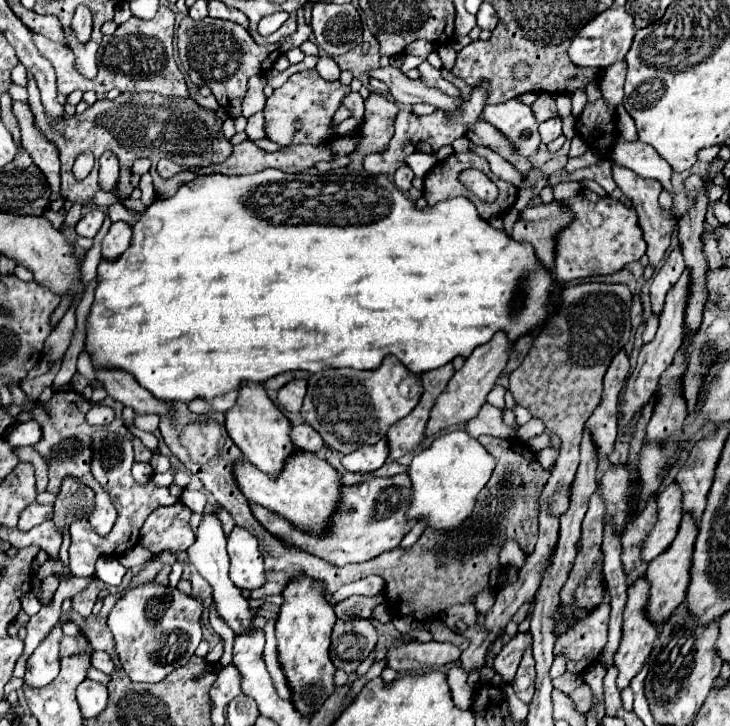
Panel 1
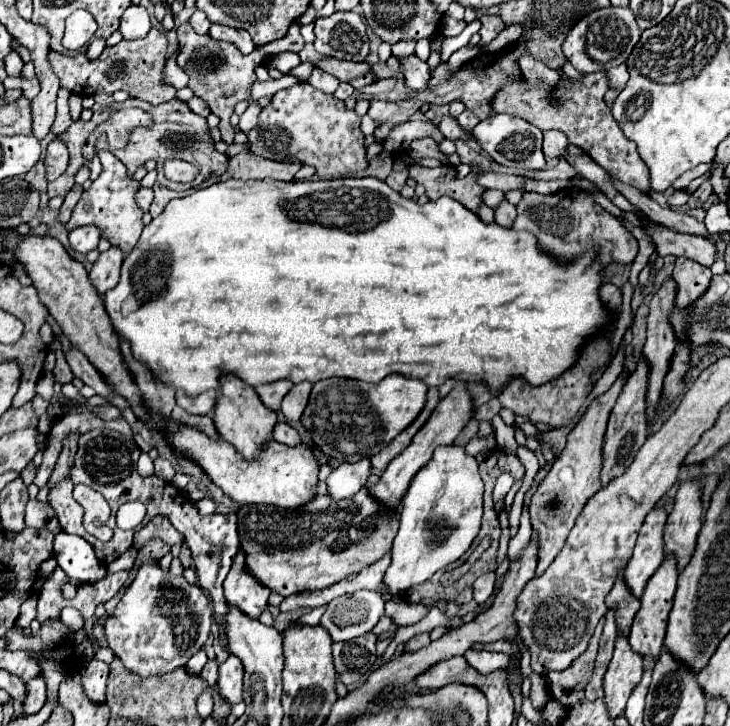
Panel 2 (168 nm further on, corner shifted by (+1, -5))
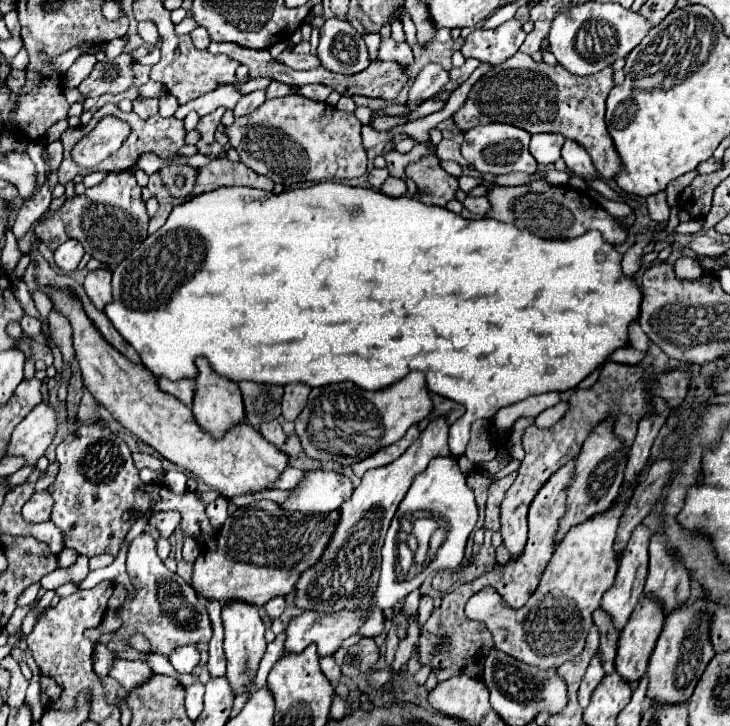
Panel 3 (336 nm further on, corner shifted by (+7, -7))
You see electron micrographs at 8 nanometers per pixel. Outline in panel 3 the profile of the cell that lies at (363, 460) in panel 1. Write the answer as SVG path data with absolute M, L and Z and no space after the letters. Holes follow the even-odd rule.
M308 471L306 477L290 489L290 497L278 503L284 511L330 513L352 495L352 481L334 471Z

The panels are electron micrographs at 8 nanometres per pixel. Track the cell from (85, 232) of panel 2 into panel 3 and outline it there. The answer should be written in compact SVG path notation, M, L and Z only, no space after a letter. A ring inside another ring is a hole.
M70 239L70 241L66 241L64 245L60 245L60 247L54 251L54 261L56 261L56 265L58 265L62 271L70 273L70 271L74 271L74 269L78 267L82 255L84 255L82 245L80 245L76 239Z

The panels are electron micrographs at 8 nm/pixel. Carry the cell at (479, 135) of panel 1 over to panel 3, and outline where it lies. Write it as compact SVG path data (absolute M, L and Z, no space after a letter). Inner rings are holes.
M284 49L278 57L276 57L278 63L284 63L286 67L292 67L292 69L312 69L312 67L320 67L320 59L314 57L314 55L300 55L300 53L294 53L290 49Z

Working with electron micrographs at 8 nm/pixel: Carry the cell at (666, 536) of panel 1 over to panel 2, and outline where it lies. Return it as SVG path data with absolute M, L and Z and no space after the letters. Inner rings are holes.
M654 507L646 515L638 541L636 541L636 547L634 547L634 555L626 565L624 579L636 597L642 595L646 581L654 575L654 571L664 561L662 529L666 525L666 517L668 517L668 513L664 511L664 507Z

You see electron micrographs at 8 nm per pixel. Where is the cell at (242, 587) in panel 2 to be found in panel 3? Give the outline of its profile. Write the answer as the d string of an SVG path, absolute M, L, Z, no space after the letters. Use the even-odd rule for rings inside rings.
M242 601L236 603L228 603L228 607L222 609L222 621L224 621L224 653L226 653L226 679L232 687L234 695L246 693L248 685L252 683L252 679L256 677L258 671L258 663L262 661L264 653L266 653L266 639L264 639L264 623L258 615L256 605L248 605Z

